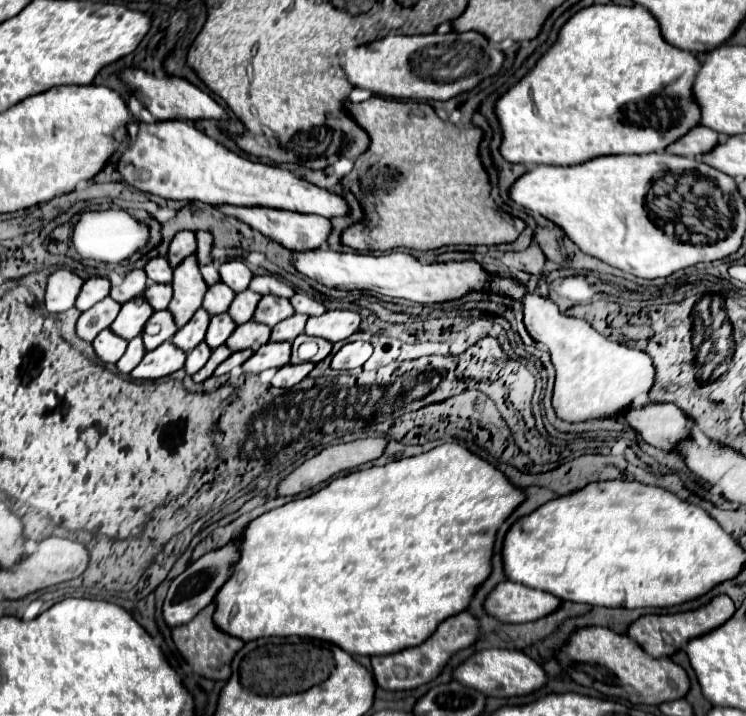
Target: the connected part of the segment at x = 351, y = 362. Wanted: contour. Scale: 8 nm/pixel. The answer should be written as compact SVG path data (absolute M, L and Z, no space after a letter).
M351 342L345 344L331 360L333 370L353 370L363 366L373 354L373 346L369 342Z

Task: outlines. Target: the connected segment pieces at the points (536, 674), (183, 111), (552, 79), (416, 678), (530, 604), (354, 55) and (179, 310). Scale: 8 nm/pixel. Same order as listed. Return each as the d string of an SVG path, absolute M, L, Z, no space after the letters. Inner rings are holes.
M517 650L477 652L475 656L471 656L465 664L461 664L455 670L455 678L465 686L471 686L471 688L475 688L487 696L495 696L495 698L527 696L527 694L533 694L533 692L541 690L543 686L547 686L547 672L543 670L543 666L539 666L533 658L529 658L527 654L517 652Z
M127 68L125 72L121 72L123 82L133 88L133 90L141 90L141 102L143 106L161 122L165 120L185 120L185 122L197 122L197 120L229 120L227 112L203 90L199 90L197 86L193 86L191 82L183 80L183 78L175 78L175 76L155 76L143 70L135 70L135 68Z
M595 4L581 12L577 12L561 30L559 42L549 48L549 52L539 60L539 64L507 94L503 94L495 106L495 112L499 116L501 128L503 128L503 144L501 154L509 162L517 164L557 164L557 166L573 166L587 160L593 160L597 156L609 156L609 154L651 154L651 152L663 152L667 146L677 142L677 138L683 138L693 126L701 124L701 108L697 102L693 102L693 74L697 74L697 56L693 52L681 50L677 46L671 46L665 42L659 30L657 18L649 14L643 6L617 6L617 4Z
M463 612L463 614L457 614L453 618L447 618L445 622L439 624L437 632L425 640L423 644L415 646L415 648L405 648L397 654L383 654L383 656L373 656L371 658L371 664L373 664L373 676L377 680L377 684L383 688L383 690L391 690L391 692L397 692L397 690L411 690L411 688L417 688L417 686L423 686L431 680L435 680L445 664L451 660L453 654L457 654L459 650L463 648L469 648L473 646L477 640L481 638L481 628L479 628L479 620L471 614L471 612Z
M501 582L485 602L487 612L503 622L535 622L553 614L559 606L557 596L517 582Z
M479 32L385 36L383 40L353 48L343 72L355 88L367 88L381 96L409 100L449 100L473 90L485 78L495 76L503 62L505 54L499 44L491 44Z
M195 256L185 258L173 270L173 282L171 284L173 284L173 300L169 304L169 310L175 318L175 324L181 328L201 308L203 296L207 292L207 284L201 278Z

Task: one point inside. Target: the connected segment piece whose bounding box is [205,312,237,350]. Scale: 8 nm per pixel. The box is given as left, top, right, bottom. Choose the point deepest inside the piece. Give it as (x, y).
(221, 326)

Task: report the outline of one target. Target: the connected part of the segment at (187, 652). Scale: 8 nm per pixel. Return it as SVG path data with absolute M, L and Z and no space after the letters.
M207 606L191 622L187 622L179 628L173 628L173 642L187 660L193 658L193 668L199 674L213 678L213 680L227 680L229 678L229 662L233 660L233 654L241 646L245 646L245 642L241 638L229 636L223 630L219 630L213 622L213 614L215 614L215 606Z

